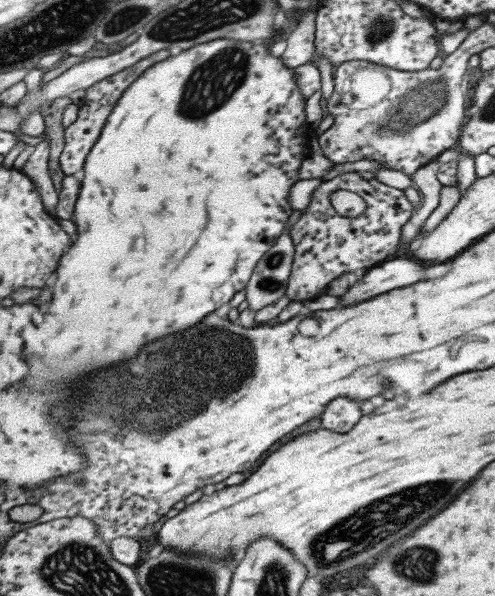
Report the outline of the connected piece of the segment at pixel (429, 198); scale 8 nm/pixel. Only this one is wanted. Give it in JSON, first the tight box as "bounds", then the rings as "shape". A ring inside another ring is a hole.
{"bounds":[393,160,444,256],"shape":[[[435,160],[429,165],[425,165],[419,169],[415,174],[412,174],[411,180],[416,188],[421,191],[423,195],[423,205],[415,211],[411,220],[407,222],[407,225],[403,228],[402,241],[393,256],[398,253],[402,253],[403,249],[409,242],[413,242],[419,233],[421,233],[421,228],[425,225],[431,214],[440,206],[441,191],[443,190],[444,184],[438,177],[438,172],[440,167],[443,166],[439,160]]]}

